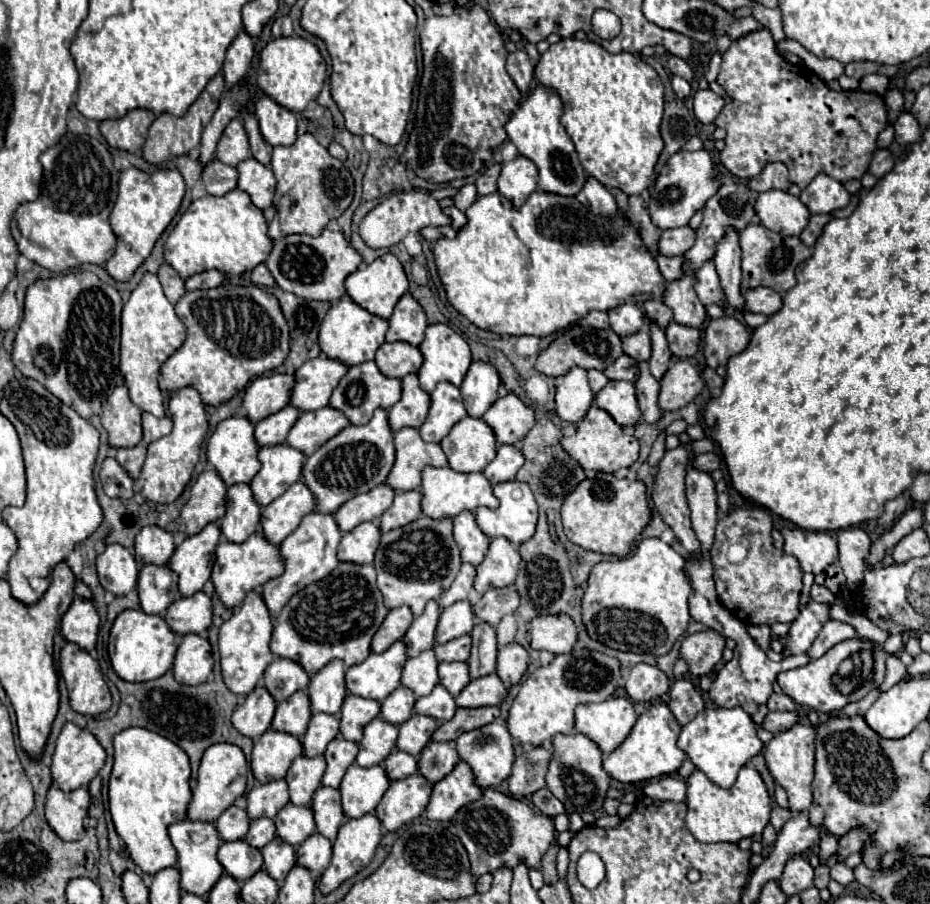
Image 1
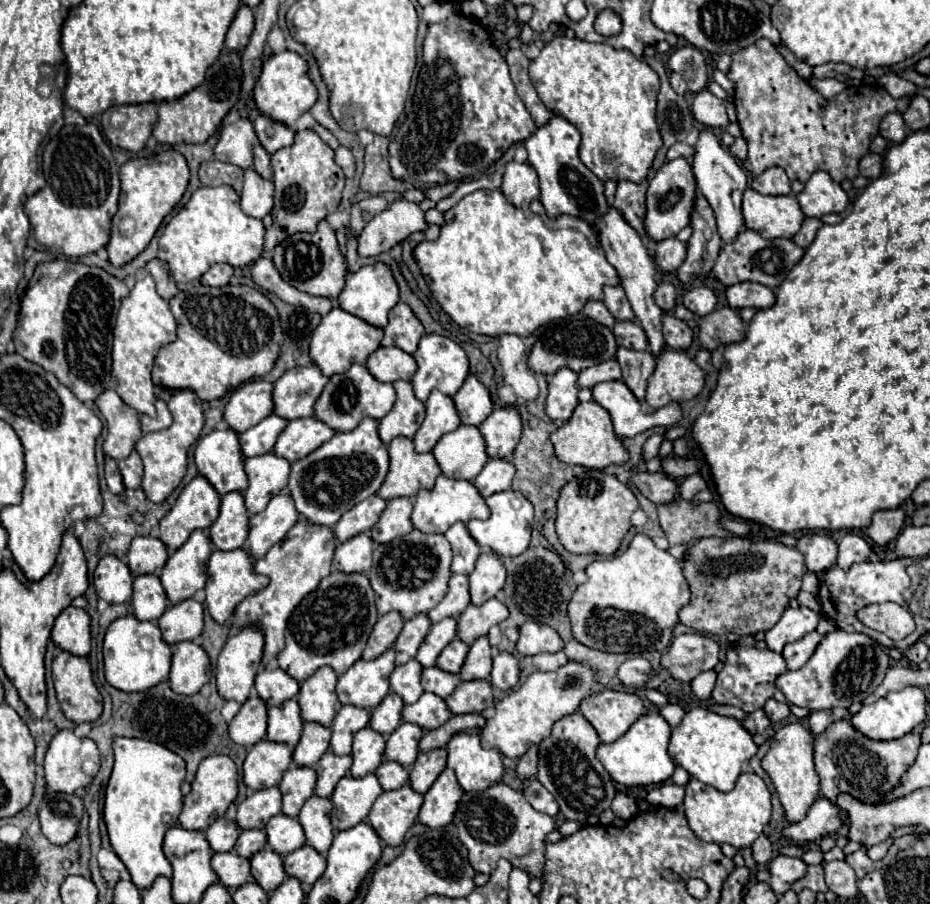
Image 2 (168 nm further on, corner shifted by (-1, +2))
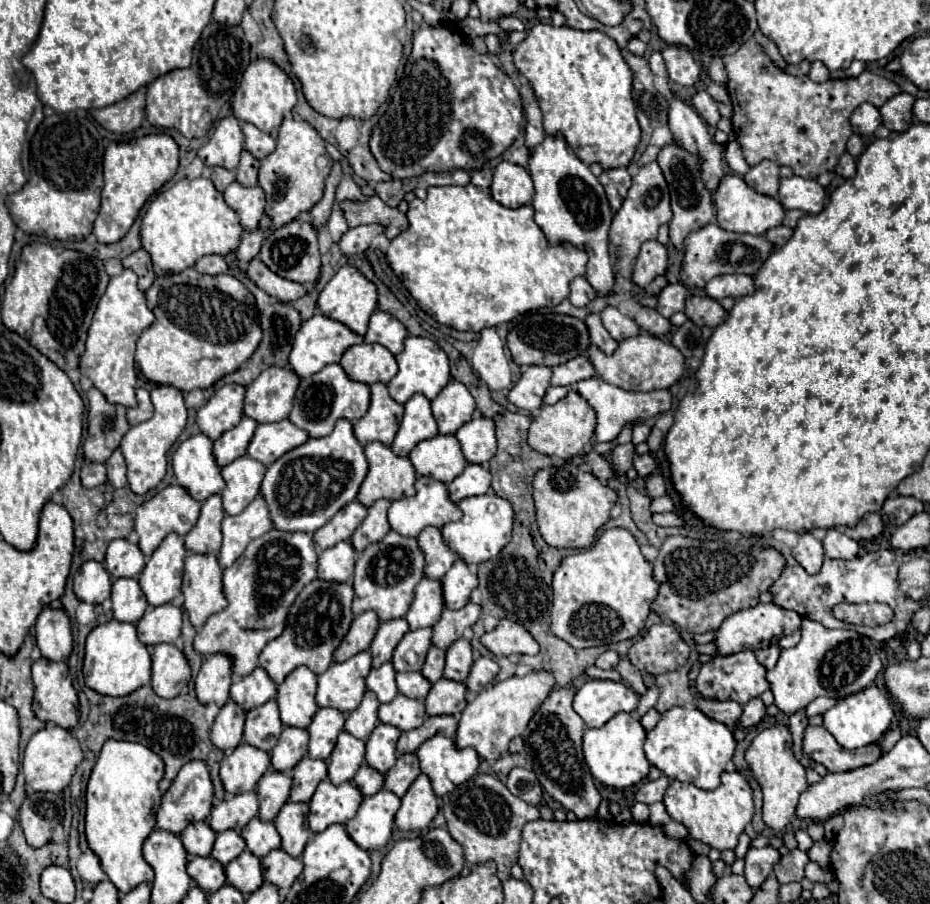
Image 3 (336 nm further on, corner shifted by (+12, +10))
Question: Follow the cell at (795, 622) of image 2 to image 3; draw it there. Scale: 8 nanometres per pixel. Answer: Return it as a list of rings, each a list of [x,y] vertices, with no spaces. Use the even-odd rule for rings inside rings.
[[[772,602],[770,604],[758,604],[758,606],[742,610],[742,612],[734,612],[716,630],[716,638],[714,638],[716,654],[718,656],[730,656],[730,654],[736,654],[742,650],[768,648],[770,644],[778,642],[782,636],[794,634],[800,628],[800,622],[802,622],[802,618],[796,612],[778,608]]]

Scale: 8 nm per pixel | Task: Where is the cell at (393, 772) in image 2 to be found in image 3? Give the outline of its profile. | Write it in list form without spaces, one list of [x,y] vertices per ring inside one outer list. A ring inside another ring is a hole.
[[[362,764],[360,770],[356,772],[352,784],[362,792],[362,796],[372,796],[374,792],[378,792],[384,786],[384,778],[374,768]]]

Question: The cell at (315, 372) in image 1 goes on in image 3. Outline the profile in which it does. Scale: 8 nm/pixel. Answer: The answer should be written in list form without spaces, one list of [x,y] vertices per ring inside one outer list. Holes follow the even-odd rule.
[[[288,366],[264,370],[250,386],[246,386],[244,416],[258,424],[288,418],[298,382],[298,376]]]

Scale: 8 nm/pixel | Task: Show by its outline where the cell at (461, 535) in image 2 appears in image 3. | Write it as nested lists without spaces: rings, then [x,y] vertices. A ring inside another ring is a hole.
[[[436,526],[424,528],[418,536],[418,546],[422,548],[426,560],[424,576],[430,580],[440,580],[456,560],[456,554],[444,544],[440,528]]]

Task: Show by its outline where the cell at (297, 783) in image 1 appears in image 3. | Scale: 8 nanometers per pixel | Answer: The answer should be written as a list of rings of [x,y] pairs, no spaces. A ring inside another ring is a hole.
[[[268,770],[258,786],[258,800],[260,800],[260,810],[258,810],[258,818],[262,822],[272,822],[274,816],[280,812],[282,804],[286,804],[288,794],[292,788],[292,776],[276,772],[276,770]]]

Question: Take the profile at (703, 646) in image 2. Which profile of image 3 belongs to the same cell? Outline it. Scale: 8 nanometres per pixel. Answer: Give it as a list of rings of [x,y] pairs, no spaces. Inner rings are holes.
[[[656,624],[646,630],[628,650],[628,660],[648,674],[672,672],[686,664],[690,648],[674,626]]]

